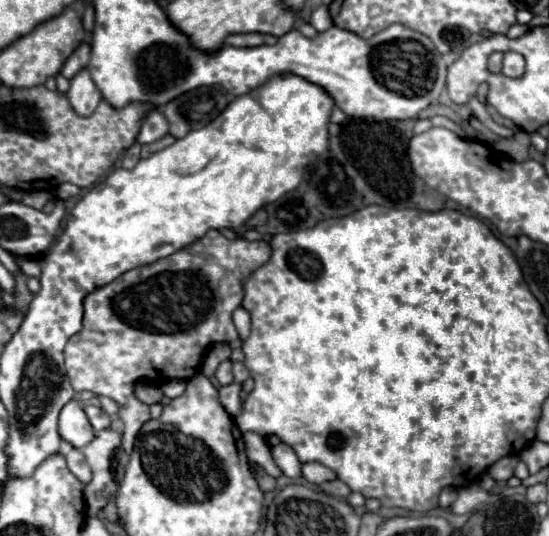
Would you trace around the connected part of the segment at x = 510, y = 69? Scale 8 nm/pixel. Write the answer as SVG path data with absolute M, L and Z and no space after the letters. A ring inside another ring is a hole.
M514 51L504 53L502 73L506 77L522 77L524 75L524 69L526 69L526 61L524 61L524 57L520 53L514 53Z

